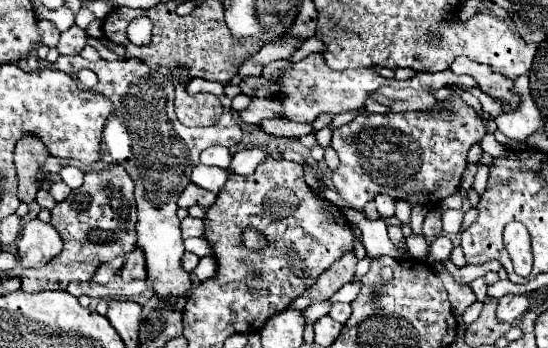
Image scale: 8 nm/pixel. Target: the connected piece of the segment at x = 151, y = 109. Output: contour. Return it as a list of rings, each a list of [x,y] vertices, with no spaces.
[[[35,55],[21,57],[17,63],[23,71],[37,71],[37,69],[59,69],[75,79],[79,69],[91,69],[97,73],[99,83],[95,91],[105,95],[111,105],[113,113],[103,127],[101,139],[101,159],[97,163],[85,165],[77,159],[61,159],[49,157],[45,161],[43,173],[39,173],[39,183],[43,181],[45,173],[59,173],[63,165],[75,166],[84,173],[99,171],[101,165],[107,163],[123,163],[129,171],[131,179],[135,181],[135,203],[137,203],[137,245],[145,251],[147,259],[147,279],[151,281],[151,289],[161,299],[175,299],[185,295],[191,289],[189,275],[181,269],[181,257],[185,253],[183,239],[179,231],[179,217],[177,217],[177,199],[183,189],[189,185],[189,177],[193,167],[199,163],[199,153],[211,145],[235,147],[243,131],[231,111],[231,100],[224,94],[224,87],[218,82],[211,82],[211,93],[219,97],[223,105],[223,115],[213,127],[195,127],[189,129],[181,125],[175,115],[175,87],[171,79],[147,67],[141,59],[125,59],[125,61],[99,61],[89,63],[87,59],[75,57],[59,57],[55,63],[39,59]]]

